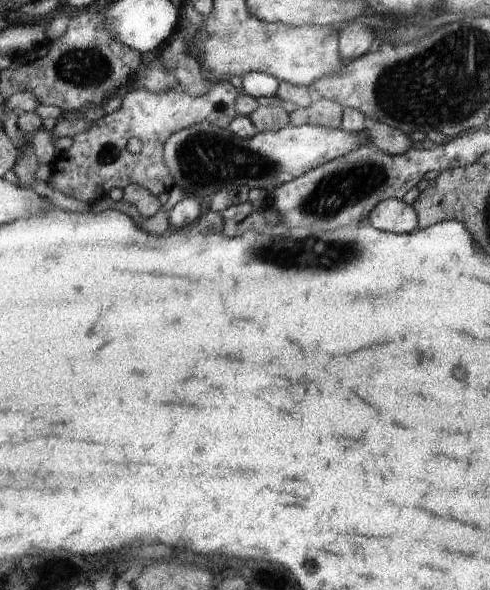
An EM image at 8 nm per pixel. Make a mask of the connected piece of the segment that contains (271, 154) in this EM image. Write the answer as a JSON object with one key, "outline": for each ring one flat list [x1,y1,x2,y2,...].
{"outline":[[204,122,172,134,164,144,163,162,171,175,173,188,178,187,183,190,189,198,205,200,230,186,246,186,249,189,262,188,269,193,278,184,288,183,310,170,352,153,353,150,365,143,365,139,368,140,367,131,365,134,351,134,341,128,330,129,306,124,288,126,273,132,258,132,250,139,241,140,230,133,227,128,217,128]]}

